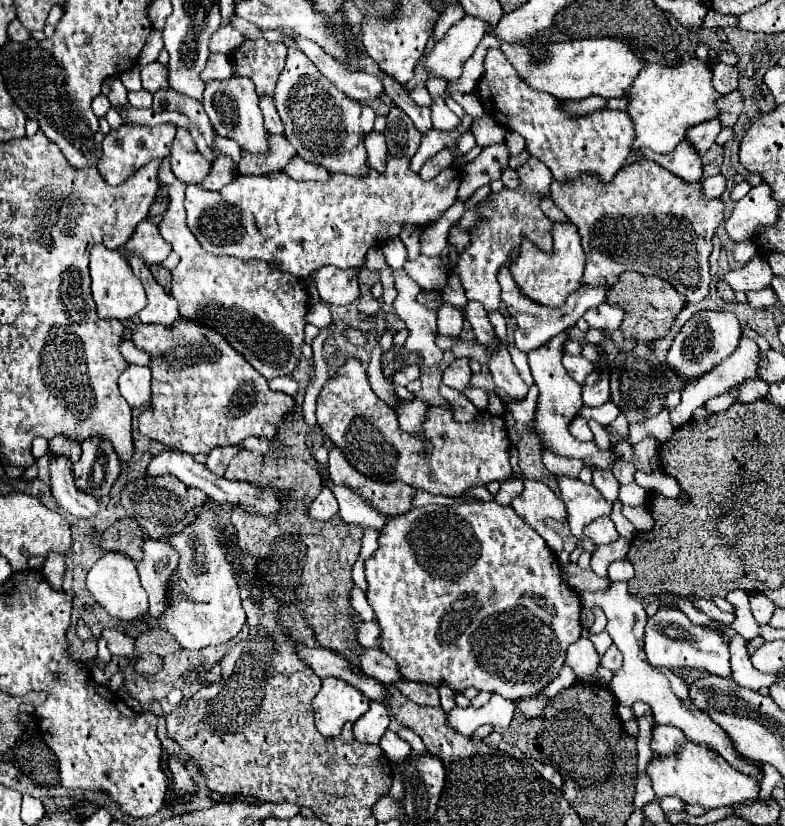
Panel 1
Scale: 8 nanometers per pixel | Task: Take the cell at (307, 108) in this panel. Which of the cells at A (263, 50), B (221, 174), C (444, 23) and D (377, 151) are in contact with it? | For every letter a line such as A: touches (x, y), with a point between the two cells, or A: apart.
A: touches (281, 70)
B: apart
C: apart
D: touches (366, 147)

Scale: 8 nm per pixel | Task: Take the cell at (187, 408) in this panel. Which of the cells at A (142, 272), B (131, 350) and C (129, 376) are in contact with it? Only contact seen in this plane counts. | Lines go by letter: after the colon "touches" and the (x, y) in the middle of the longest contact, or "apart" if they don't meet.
A: touches (158, 323)
B: touches (142, 349)
C: touches (150, 388)

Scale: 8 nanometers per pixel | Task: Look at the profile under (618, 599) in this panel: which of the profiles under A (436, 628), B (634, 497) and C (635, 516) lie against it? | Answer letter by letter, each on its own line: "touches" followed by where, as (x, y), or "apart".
A: touches (580, 601)
B: apart
C: apart

